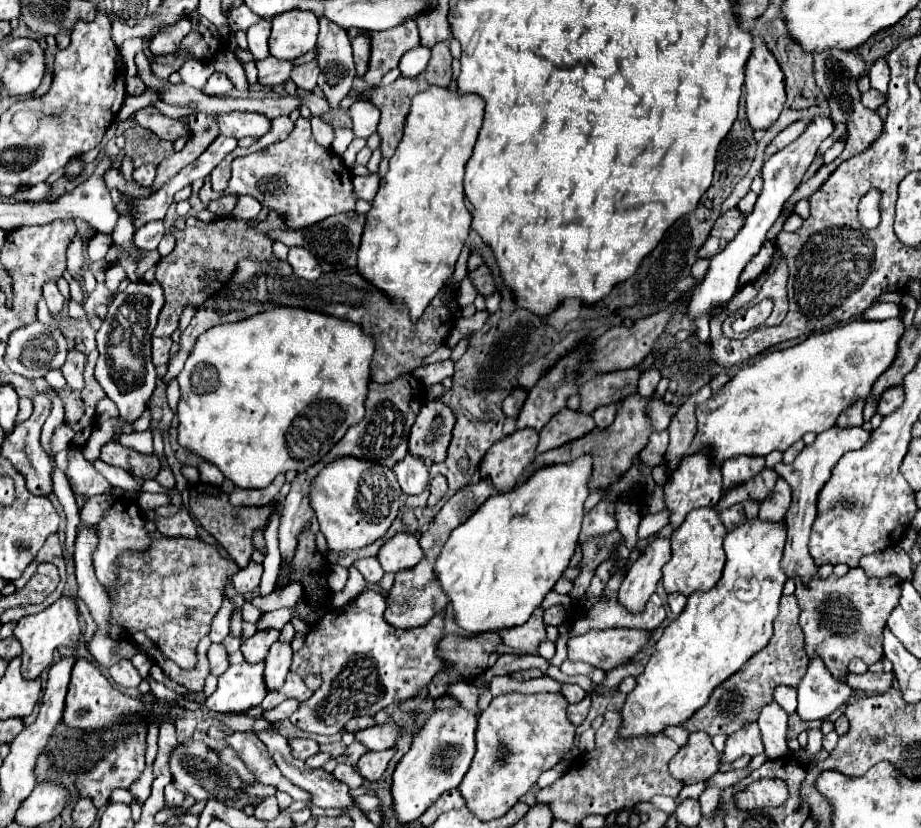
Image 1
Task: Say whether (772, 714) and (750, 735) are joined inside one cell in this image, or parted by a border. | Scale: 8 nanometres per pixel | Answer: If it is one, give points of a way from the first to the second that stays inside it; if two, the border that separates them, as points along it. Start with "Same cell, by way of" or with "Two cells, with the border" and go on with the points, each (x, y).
Two cells, with the border (757, 722), (764, 746), (764, 752)

